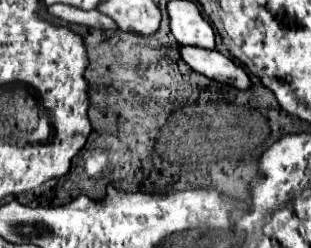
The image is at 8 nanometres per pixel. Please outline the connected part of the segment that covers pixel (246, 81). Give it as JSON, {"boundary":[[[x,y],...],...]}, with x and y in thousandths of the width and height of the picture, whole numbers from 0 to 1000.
{"boundary":[[[579,185],[585,242],[624,274],[630,290],[707,331],[752,347],[765,363],[797,363],[810,355],[810,331],[791,298],[785,274],[752,258],[740,234],[714,226],[701,202],[656,202],[656,194],[624,194],[624,185]]]}

